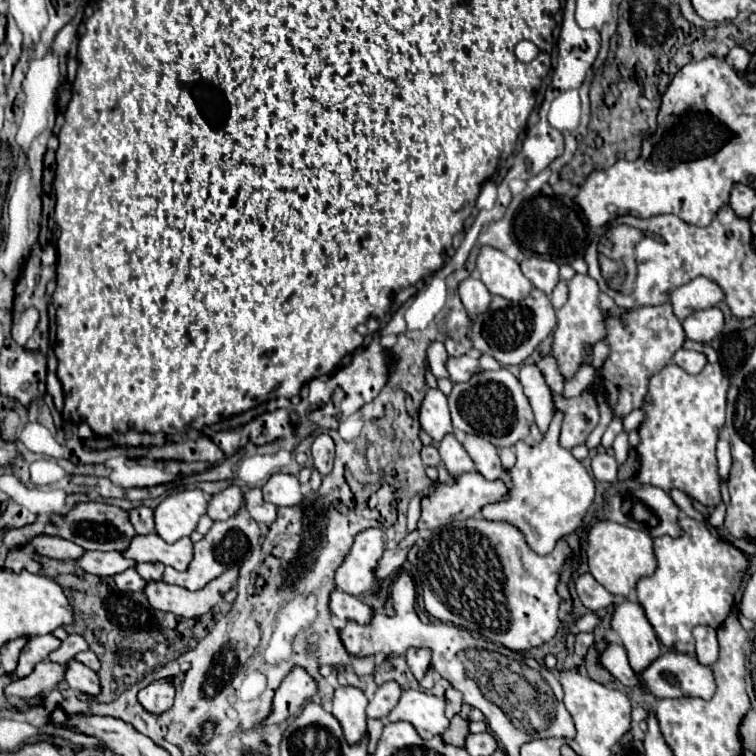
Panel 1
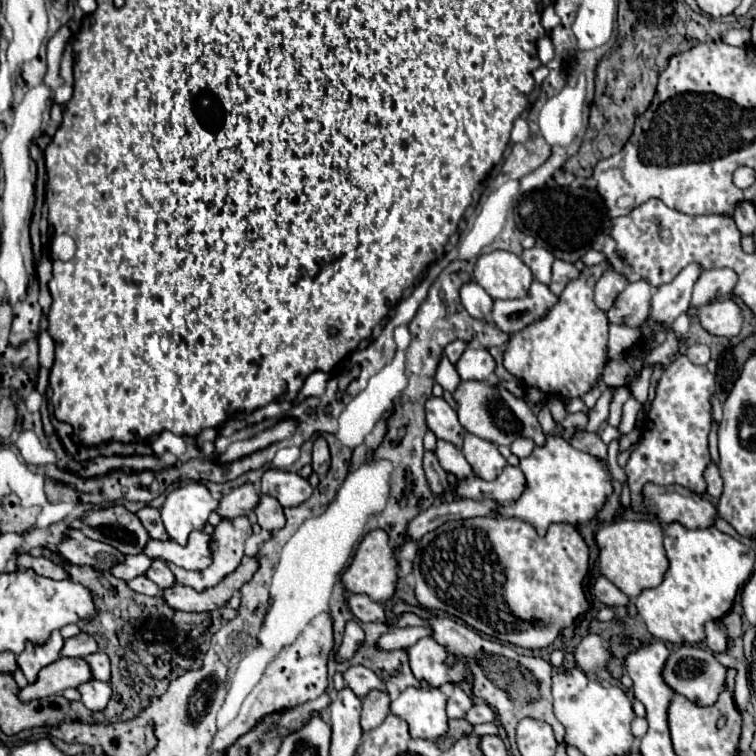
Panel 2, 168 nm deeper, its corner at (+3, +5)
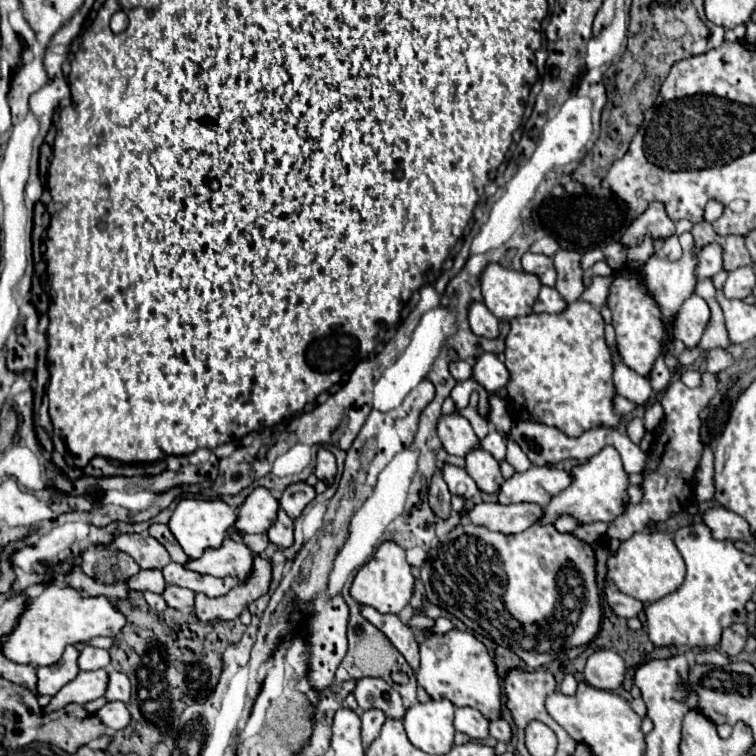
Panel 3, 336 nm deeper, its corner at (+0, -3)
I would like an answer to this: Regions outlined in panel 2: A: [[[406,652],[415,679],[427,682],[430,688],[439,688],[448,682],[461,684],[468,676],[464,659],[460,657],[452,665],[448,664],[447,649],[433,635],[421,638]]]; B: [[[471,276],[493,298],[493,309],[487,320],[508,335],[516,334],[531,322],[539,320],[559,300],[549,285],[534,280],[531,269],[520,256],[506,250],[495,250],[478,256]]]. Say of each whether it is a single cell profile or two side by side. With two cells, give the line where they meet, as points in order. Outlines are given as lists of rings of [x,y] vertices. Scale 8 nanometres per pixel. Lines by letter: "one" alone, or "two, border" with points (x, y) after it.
A: one
B: two, border (533, 278), (523, 297), (496, 299), (494, 301)

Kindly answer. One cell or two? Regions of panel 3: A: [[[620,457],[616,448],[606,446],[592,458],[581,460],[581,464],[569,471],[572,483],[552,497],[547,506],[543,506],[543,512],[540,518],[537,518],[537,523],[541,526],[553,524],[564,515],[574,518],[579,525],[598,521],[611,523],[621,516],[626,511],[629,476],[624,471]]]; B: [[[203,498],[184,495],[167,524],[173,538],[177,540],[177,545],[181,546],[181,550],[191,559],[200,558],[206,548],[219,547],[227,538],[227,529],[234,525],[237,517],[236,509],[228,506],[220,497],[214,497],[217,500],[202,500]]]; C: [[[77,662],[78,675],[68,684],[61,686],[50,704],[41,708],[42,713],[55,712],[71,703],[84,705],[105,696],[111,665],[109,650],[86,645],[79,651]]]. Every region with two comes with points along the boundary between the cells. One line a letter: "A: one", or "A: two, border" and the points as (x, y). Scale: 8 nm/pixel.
A: one
B: one
C: two, border (107, 670), (105, 668), (98, 668), (82, 669), (79, 671)

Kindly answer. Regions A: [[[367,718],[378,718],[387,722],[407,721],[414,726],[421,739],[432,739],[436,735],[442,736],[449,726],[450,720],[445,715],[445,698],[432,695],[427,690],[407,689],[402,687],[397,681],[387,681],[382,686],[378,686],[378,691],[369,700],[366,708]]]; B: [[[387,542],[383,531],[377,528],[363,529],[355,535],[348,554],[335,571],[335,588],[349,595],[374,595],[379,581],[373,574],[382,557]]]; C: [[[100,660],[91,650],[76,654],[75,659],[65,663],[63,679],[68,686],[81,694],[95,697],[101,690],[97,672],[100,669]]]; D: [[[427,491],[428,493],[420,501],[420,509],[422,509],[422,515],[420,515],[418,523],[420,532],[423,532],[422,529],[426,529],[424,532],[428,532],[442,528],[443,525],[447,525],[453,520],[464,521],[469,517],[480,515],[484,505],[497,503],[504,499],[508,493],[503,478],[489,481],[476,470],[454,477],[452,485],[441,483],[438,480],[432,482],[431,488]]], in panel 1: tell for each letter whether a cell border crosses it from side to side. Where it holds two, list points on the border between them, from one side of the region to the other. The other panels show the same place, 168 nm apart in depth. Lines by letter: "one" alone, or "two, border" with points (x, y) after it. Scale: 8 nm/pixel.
A: two, border (403, 690), (395, 705), (385, 719)
B: one
C: two, border (75, 659), (80, 660), (96, 672)
D: one

